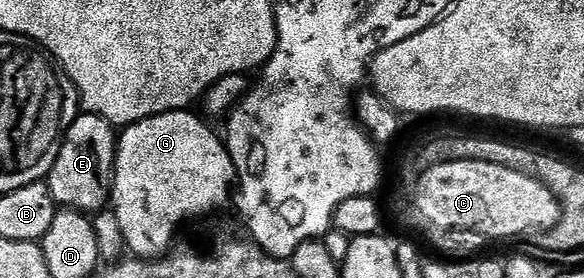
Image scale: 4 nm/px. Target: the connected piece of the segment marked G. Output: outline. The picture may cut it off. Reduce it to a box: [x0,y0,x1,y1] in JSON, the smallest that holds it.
[112,110,236,260]

